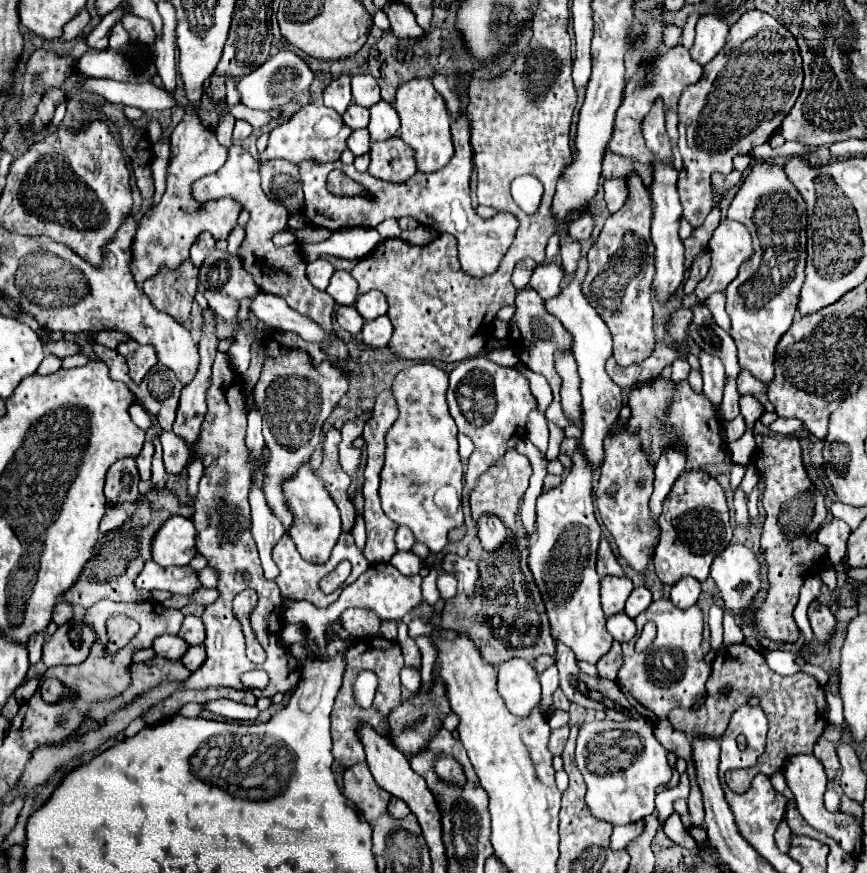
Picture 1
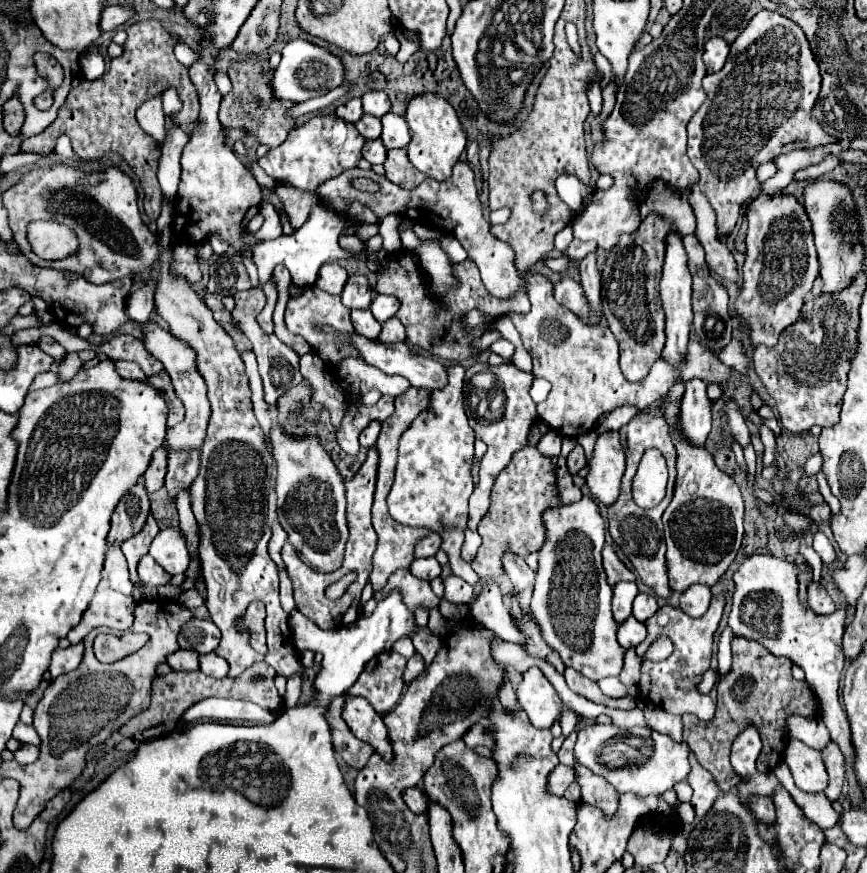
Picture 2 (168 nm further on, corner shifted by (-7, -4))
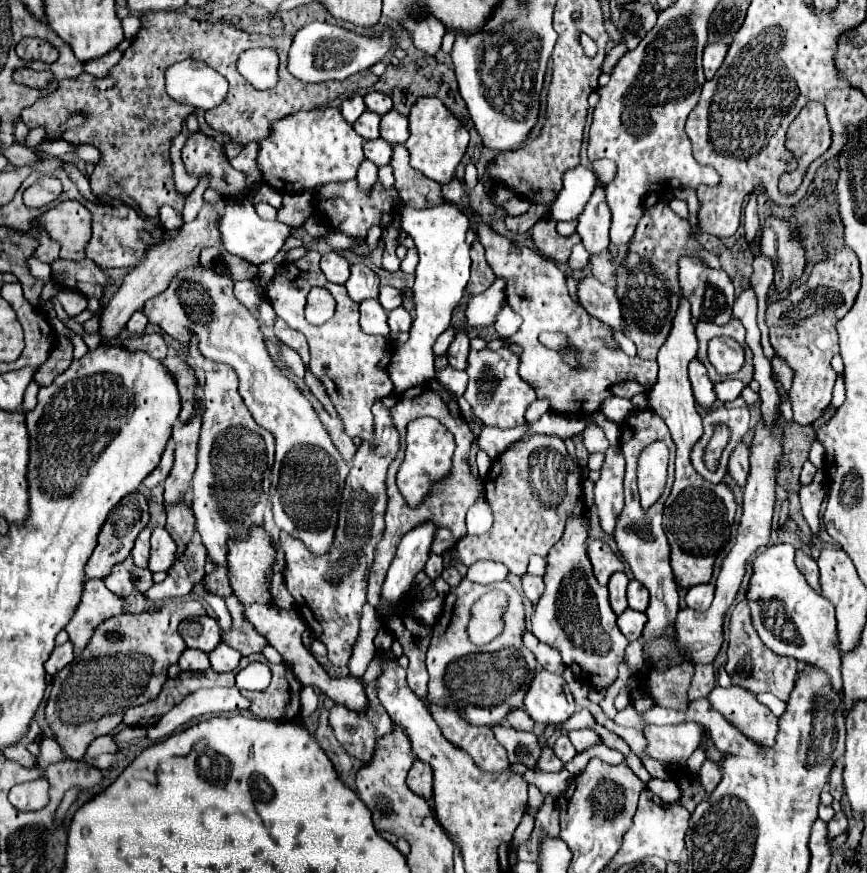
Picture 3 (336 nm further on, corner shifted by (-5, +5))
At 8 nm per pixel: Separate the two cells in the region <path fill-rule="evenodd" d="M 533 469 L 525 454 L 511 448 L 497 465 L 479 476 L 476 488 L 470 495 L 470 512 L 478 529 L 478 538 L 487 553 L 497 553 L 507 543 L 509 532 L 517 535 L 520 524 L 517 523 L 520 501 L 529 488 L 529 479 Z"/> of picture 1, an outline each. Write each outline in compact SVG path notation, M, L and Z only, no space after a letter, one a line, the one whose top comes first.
M511 448L497 465L479 476L476 488L470 495L470 512L476 528L479 529L479 520L484 515L498 517L506 525L508 532L513 536L517 535L520 524L517 523L520 501L524 498L526 490L529 488L529 479L533 469L530 460L525 454Z
M488 515L480 518L477 533L486 554L497 553L499 549L503 549L503 545L507 543L507 537L509 536L506 525L498 517Z

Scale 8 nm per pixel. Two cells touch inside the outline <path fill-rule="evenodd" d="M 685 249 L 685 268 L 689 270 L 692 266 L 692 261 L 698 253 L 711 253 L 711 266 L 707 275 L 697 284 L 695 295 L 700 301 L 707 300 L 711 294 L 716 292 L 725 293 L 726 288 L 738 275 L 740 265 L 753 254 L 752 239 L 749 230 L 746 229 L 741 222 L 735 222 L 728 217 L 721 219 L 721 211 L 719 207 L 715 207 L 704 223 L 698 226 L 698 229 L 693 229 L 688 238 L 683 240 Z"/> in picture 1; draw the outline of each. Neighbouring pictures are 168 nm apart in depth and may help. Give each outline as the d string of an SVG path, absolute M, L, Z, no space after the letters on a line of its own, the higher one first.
M715 207L704 223L698 226L698 229L693 229L688 238L683 240L685 249L685 268L689 270L692 266L692 261L698 253L706 252L709 241L712 239L713 233L718 228L721 222L721 211L719 207Z
M728 217L721 219L707 251L711 253L711 266L695 288L695 295L700 301L707 300L716 292L725 293L738 275L740 265L753 254L751 234L741 222Z

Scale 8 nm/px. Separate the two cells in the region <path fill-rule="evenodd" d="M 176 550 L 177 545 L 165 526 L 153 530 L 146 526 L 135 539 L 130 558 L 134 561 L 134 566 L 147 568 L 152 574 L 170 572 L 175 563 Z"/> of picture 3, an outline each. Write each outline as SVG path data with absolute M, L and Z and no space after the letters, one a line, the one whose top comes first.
M146 526L145 529L139 532L139 536L137 536L137 539L134 541L130 558L134 561L134 566L138 568L147 568L148 566L151 535L152 529Z
M155 527L150 538L150 552L147 569L152 574L170 572L175 563L177 545L164 527Z

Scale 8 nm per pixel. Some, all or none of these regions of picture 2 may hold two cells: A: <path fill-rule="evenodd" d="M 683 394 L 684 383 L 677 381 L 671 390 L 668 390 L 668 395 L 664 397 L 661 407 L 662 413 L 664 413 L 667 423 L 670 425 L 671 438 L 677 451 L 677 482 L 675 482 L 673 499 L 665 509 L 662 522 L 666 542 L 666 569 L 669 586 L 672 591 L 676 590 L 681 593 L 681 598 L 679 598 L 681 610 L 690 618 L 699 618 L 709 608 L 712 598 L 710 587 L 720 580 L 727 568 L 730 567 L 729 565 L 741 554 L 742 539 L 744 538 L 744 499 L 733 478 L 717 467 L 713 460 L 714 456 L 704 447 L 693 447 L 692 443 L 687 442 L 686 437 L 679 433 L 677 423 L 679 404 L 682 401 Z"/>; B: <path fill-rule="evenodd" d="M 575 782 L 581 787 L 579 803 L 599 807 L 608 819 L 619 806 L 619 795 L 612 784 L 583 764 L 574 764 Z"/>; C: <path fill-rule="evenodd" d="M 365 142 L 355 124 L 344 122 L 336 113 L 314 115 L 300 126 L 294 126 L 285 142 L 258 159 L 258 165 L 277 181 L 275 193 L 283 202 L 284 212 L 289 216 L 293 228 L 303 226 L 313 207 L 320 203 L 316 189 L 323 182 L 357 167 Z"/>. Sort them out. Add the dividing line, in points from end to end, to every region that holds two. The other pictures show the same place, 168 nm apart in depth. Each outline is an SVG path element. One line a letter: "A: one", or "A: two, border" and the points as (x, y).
A: two, border (709, 587), (703, 583), (694, 583), (689, 585), (682, 593)
B: one
C: two, border (278, 184), (289, 183), (297, 188), (315, 191)

